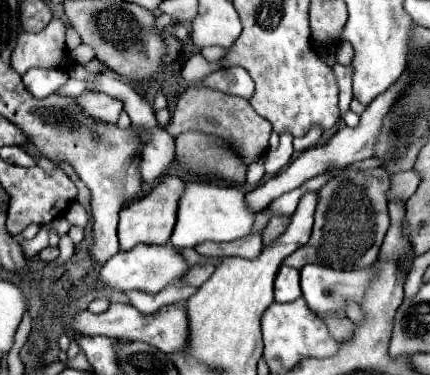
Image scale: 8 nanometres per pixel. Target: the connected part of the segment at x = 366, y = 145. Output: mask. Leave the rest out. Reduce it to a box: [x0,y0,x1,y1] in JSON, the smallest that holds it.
[247,74,407,212]

